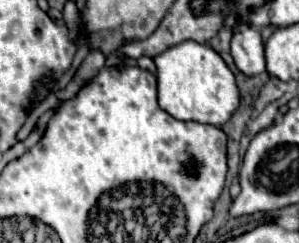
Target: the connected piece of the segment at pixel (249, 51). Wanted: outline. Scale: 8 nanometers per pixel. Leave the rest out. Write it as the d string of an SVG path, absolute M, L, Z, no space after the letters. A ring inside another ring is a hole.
M235 26L231 40L231 56L235 66L245 76L257 76L265 72L265 56L259 30L251 26Z

